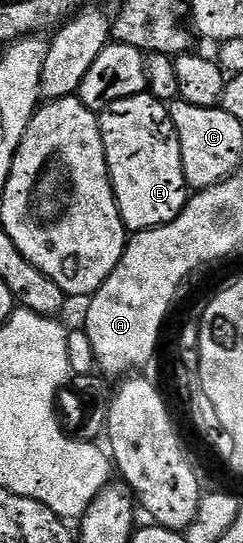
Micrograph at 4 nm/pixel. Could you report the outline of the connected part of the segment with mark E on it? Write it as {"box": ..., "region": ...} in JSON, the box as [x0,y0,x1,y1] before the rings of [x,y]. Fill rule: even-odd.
{"box":[98,99,188,234],"region":[[[138,99],[116,101],[101,110],[98,118],[106,152],[106,166],[110,172],[110,182],[114,184],[114,198],[118,204],[120,219],[131,234],[143,233],[146,229],[172,223],[172,219],[180,215],[188,200],[184,163],[180,155],[180,139],[170,118],[170,110],[161,101],[146,99],[143,105],[140,102]]]}

